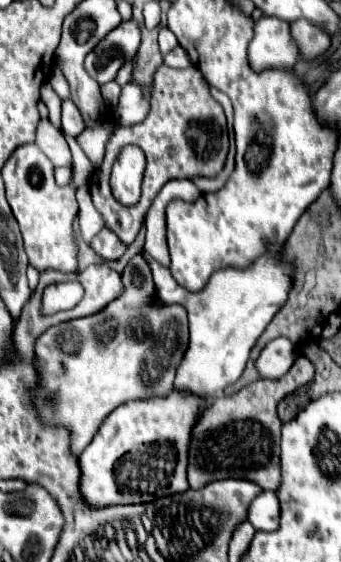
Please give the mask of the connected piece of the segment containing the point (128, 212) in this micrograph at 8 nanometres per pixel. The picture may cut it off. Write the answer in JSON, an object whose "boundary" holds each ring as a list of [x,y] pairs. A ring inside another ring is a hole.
{"boundary":[[[159,67],[153,79],[153,91],[151,91],[151,111],[149,115],[131,127],[117,127],[111,135],[105,151],[105,159],[100,166],[104,170],[105,179],[91,179],[89,191],[95,209],[101,213],[105,227],[111,229],[125,245],[131,245],[145,213],[155,199],[157,191],[169,181],[169,179],[191,179],[197,175],[213,177],[223,169],[225,157],[229,151],[229,135],[227,135],[227,121],[223,107],[211,97],[209,83],[205,81],[203,73],[197,67],[187,69],[171,69],[171,67]],[[125,145],[137,145],[143,149],[146,157],[145,175],[143,175],[143,191],[139,203],[131,207],[123,207],[115,201],[111,187],[109,187],[109,175],[111,165],[117,157],[117,153]]]}

